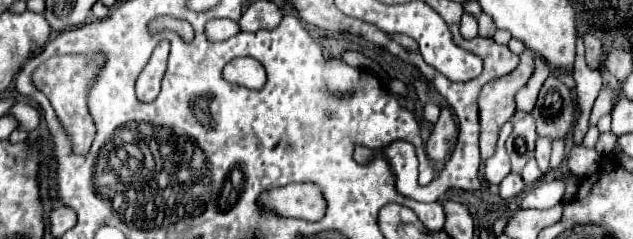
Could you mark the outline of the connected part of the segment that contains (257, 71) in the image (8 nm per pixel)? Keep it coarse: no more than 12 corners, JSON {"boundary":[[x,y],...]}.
{"boundary":[[235,58],[223,70],[227,82],[263,88],[263,64],[253,58]]}

